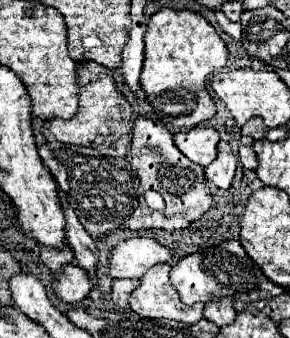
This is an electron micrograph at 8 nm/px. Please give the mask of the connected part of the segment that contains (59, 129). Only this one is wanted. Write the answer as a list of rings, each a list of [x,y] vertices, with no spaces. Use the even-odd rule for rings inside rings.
[[[82,61],[76,65],[76,83],[80,87],[78,99],[80,107],[72,119],[50,119],[44,121],[40,133],[46,137],[46,141],[62,141],[70,145],[88,145],[104,155],[110,157],[124,157],[130,147],[130,123],[132,123],[132,111],[130,103],[122,97],[122,93],[114,85],[112,71],[94,63],[94,61]],[[82,137],[88,141],[82,141]]]

